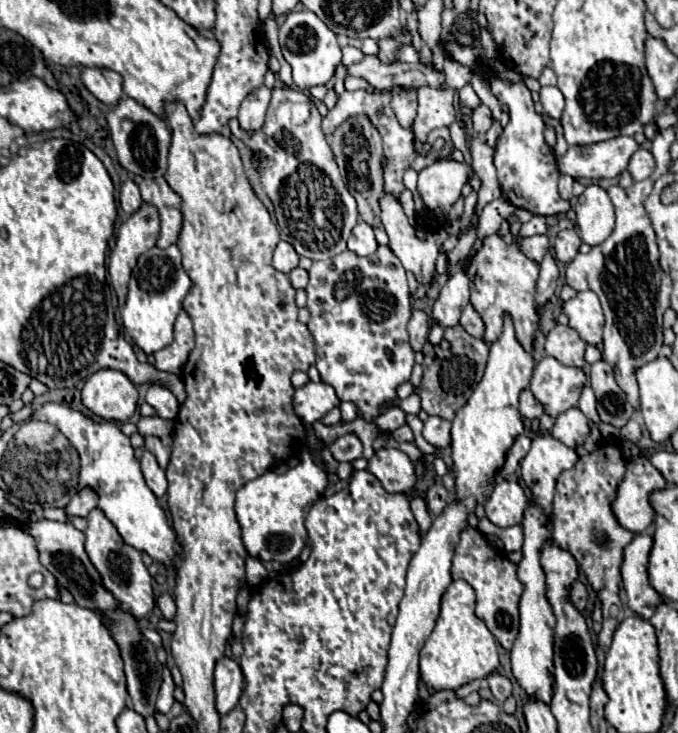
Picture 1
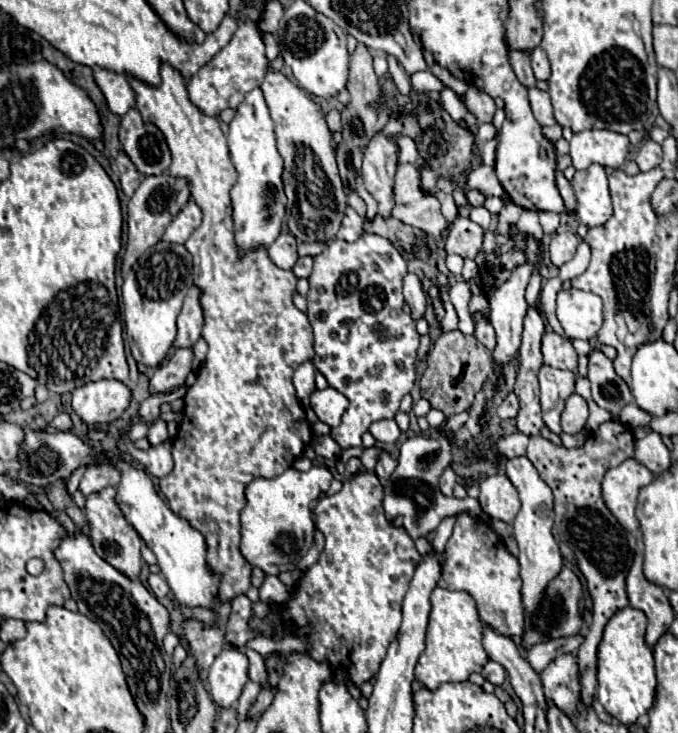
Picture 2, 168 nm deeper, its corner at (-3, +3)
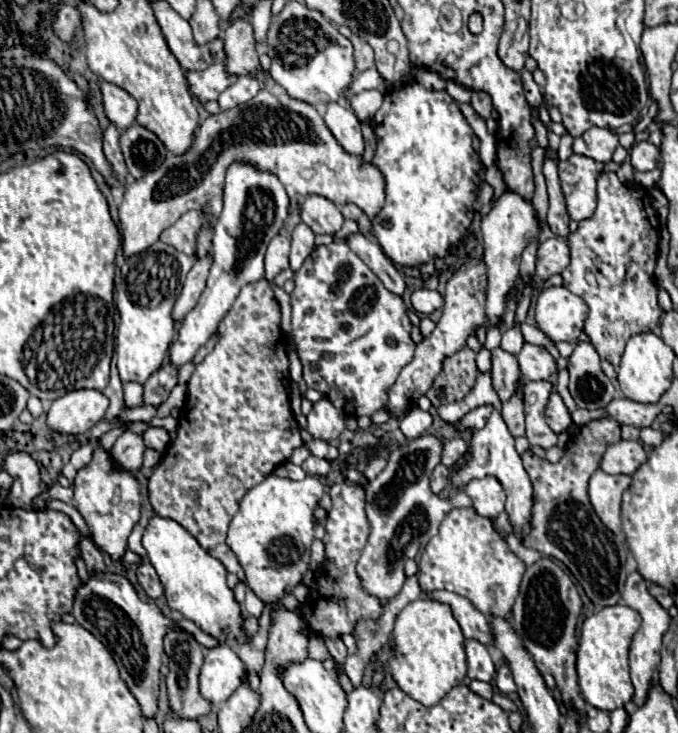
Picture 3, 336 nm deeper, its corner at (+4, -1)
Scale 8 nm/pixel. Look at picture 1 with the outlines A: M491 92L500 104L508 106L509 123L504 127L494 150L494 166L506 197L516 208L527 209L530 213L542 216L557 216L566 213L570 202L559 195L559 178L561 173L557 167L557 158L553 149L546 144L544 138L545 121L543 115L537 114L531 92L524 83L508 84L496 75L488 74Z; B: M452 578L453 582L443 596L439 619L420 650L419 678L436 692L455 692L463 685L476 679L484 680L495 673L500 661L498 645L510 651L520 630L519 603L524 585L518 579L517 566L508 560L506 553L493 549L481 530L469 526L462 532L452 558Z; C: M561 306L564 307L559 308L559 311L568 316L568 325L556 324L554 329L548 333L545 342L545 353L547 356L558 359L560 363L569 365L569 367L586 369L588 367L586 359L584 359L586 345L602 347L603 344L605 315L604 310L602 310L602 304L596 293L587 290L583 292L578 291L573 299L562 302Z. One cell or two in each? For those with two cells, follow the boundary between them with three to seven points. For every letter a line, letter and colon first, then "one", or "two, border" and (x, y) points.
A: one
B: two, border (453, 580), (463, 578), (471, 586), (475, 592), (474, 612), (483, 621), (499, 644)
C: two, border (567, 325), (571, 326), (587, 343)

